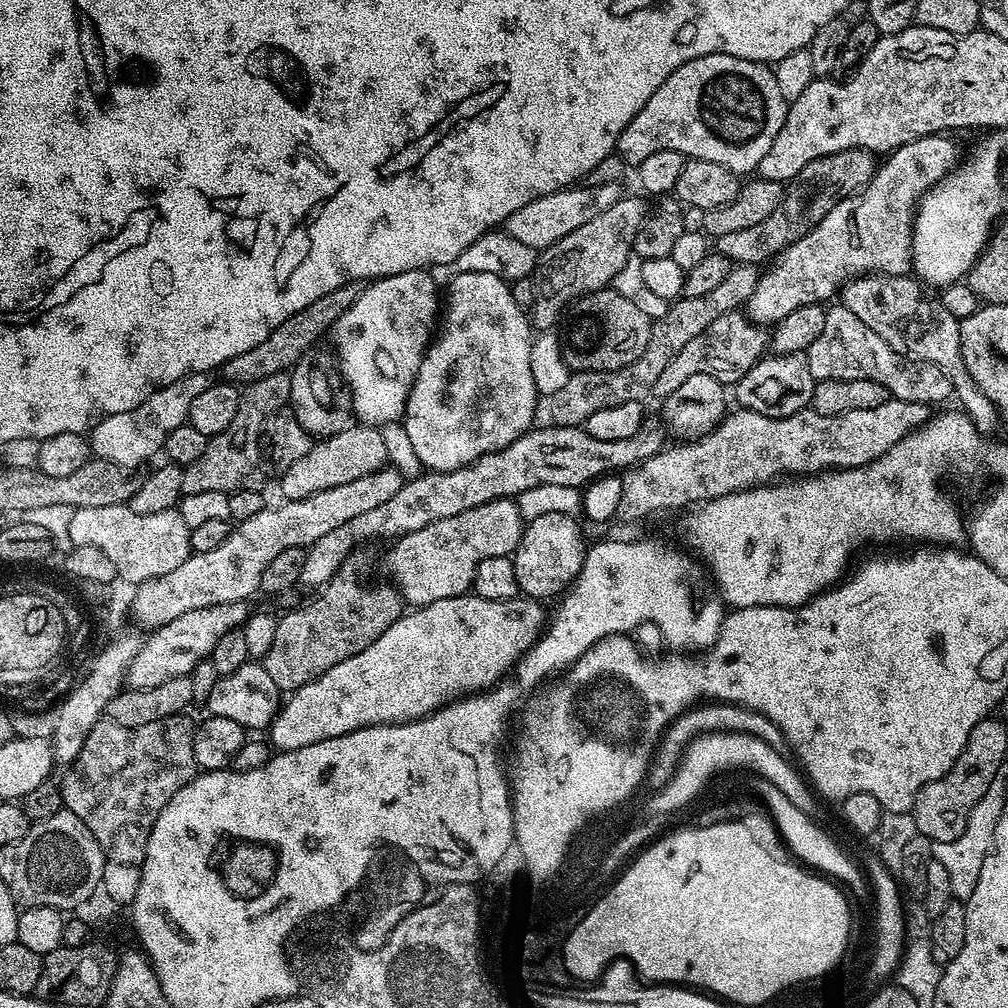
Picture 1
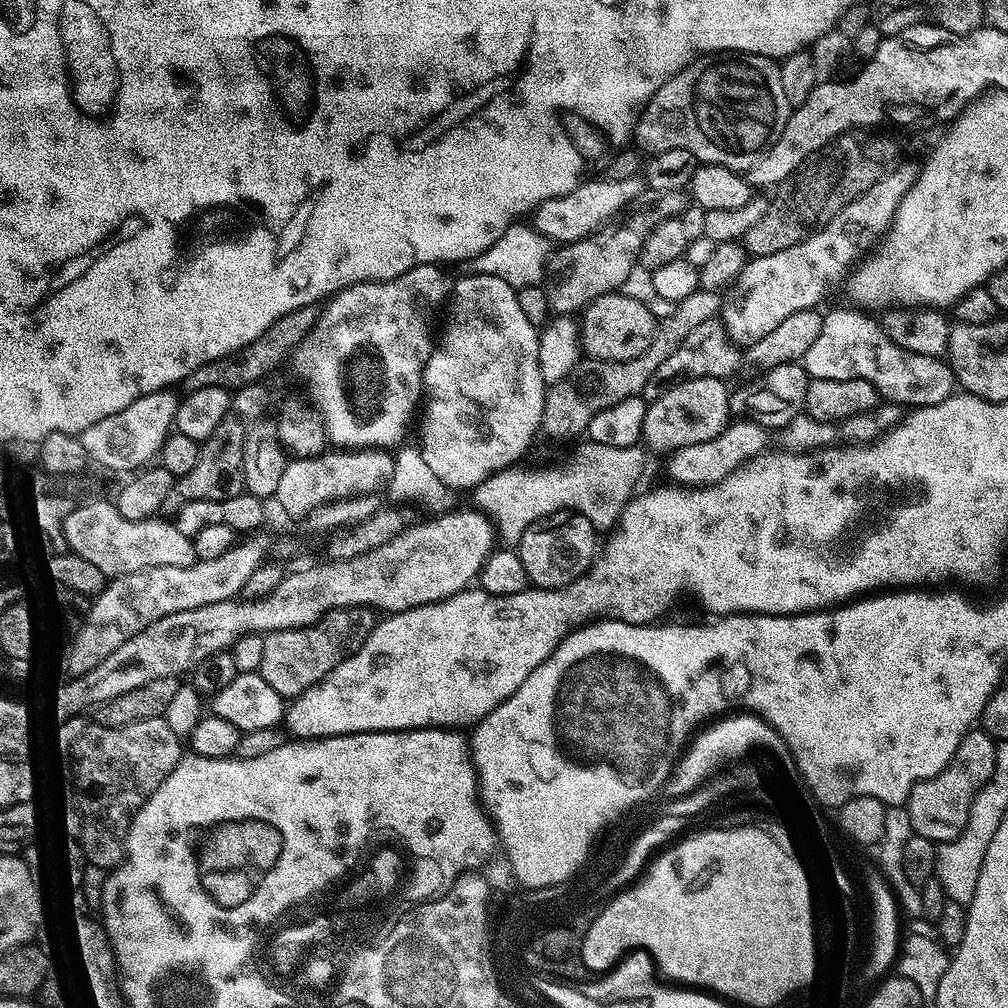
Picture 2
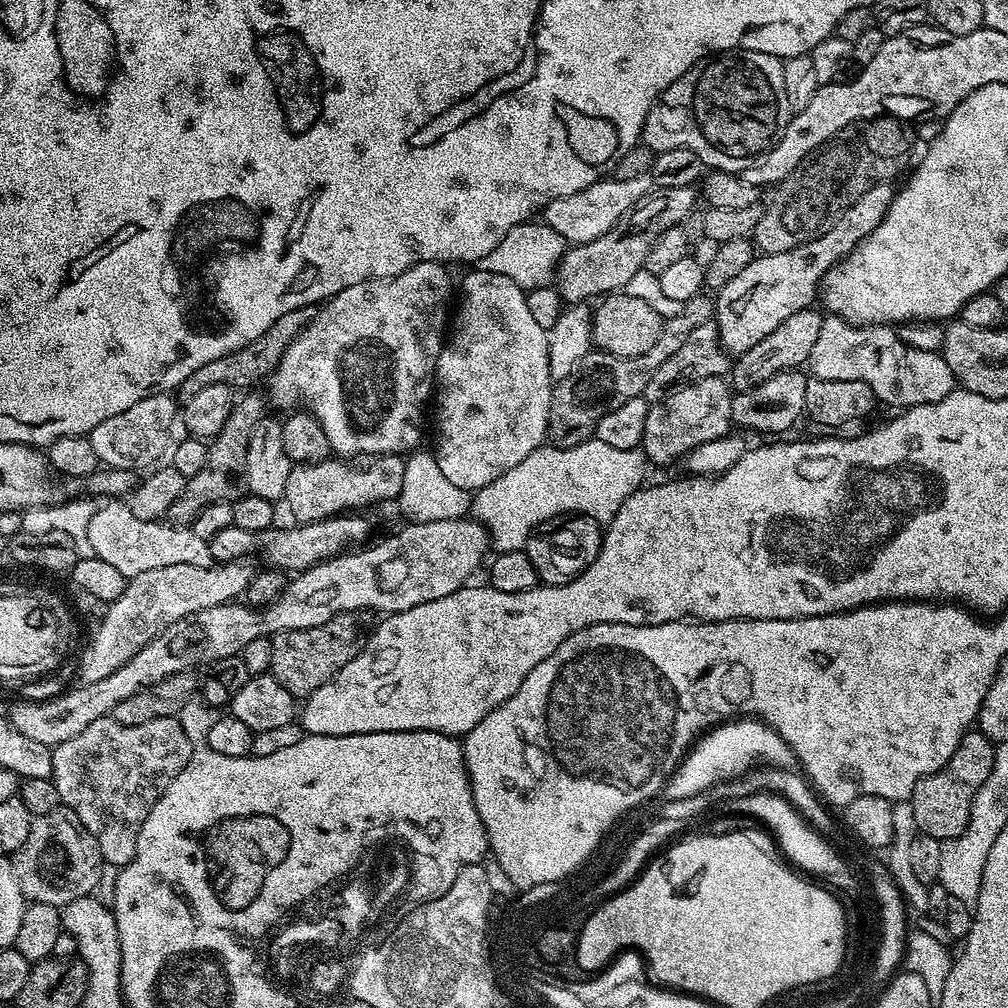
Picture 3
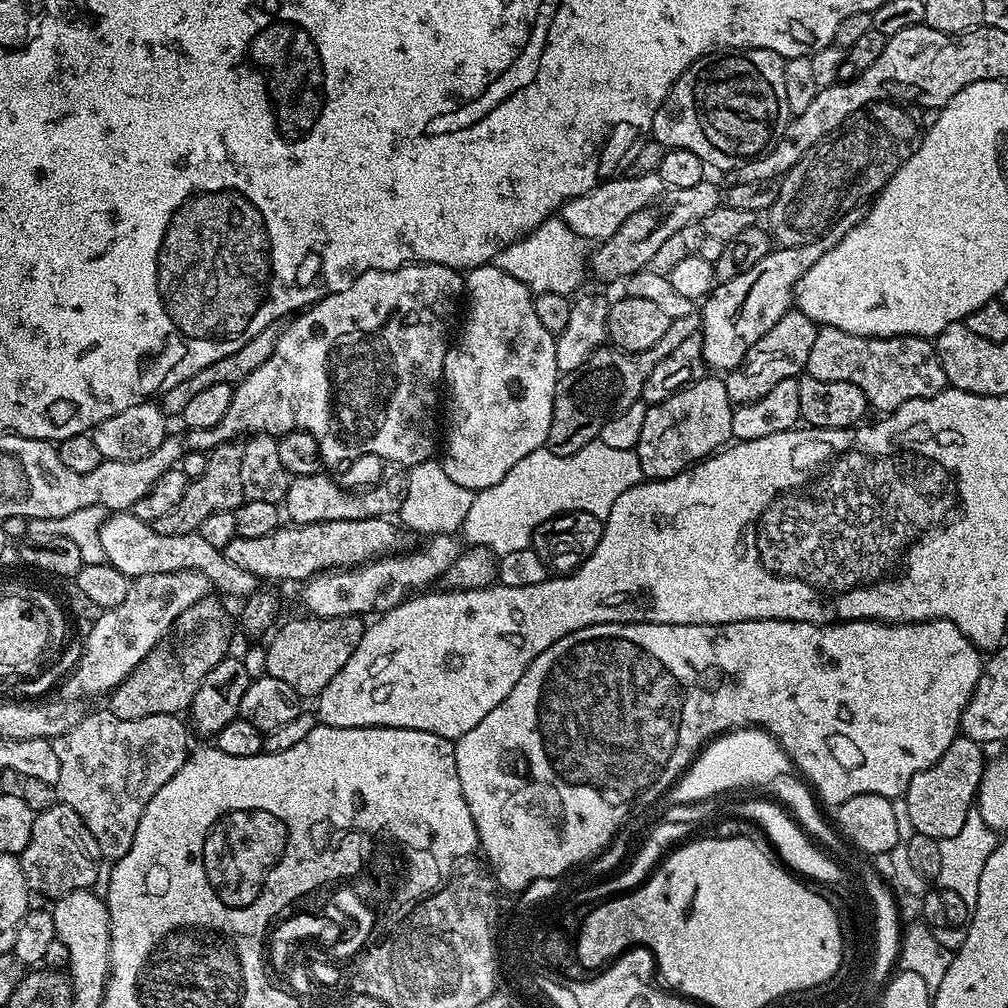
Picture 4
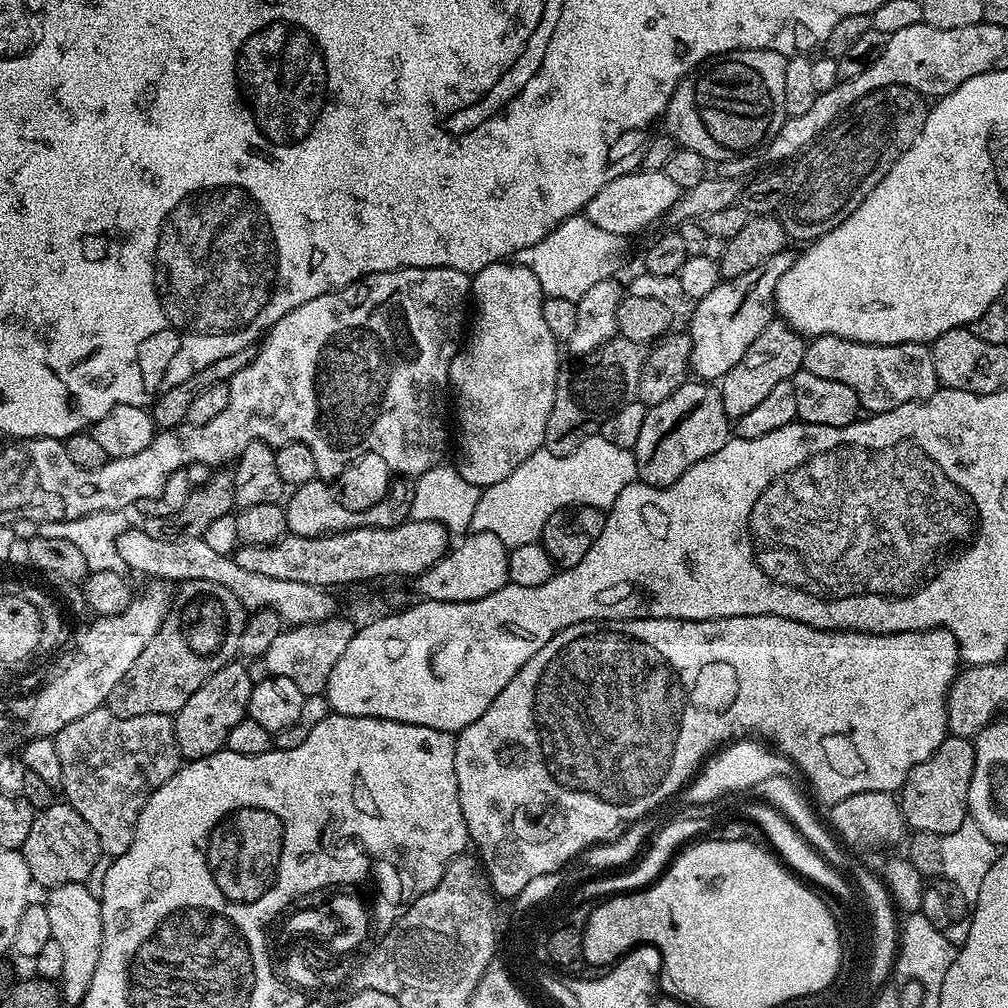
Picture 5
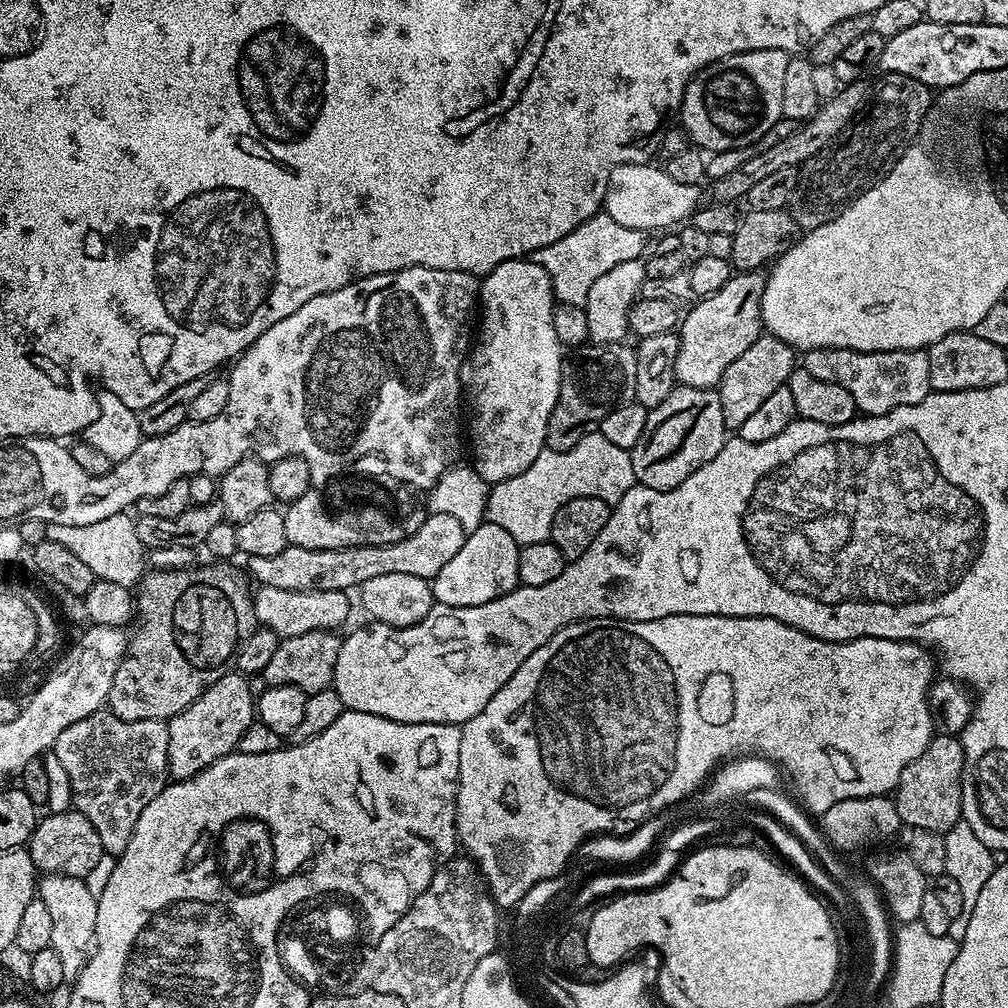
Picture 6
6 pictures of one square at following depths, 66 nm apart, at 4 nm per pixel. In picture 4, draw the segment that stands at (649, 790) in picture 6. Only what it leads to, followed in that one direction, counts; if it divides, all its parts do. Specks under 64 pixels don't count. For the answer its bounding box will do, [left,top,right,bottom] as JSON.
[455,620,985,893]

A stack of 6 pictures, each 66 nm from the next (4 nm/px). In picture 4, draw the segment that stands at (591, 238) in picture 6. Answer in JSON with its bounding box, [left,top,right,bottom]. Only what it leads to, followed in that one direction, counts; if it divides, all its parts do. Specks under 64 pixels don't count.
[494,218,586,297]

